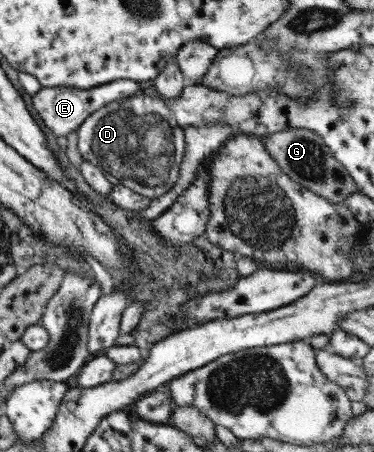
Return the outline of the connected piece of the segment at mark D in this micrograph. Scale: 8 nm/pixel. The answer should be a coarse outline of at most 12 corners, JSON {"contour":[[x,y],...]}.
{"contour":[[159,97],[77,127],[82,160],[149,199],[178,177],[184,130]]}

